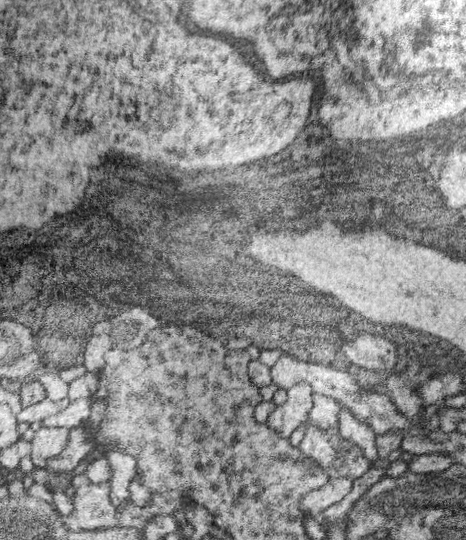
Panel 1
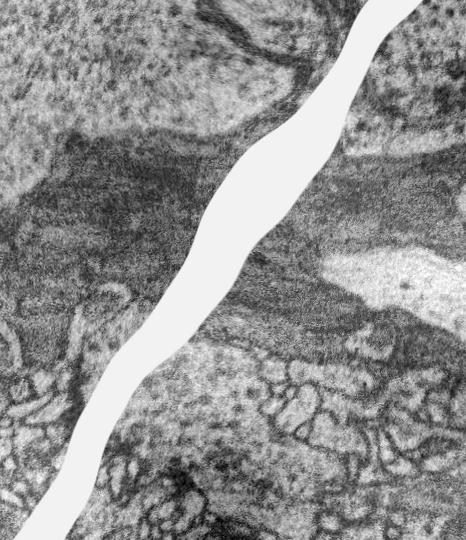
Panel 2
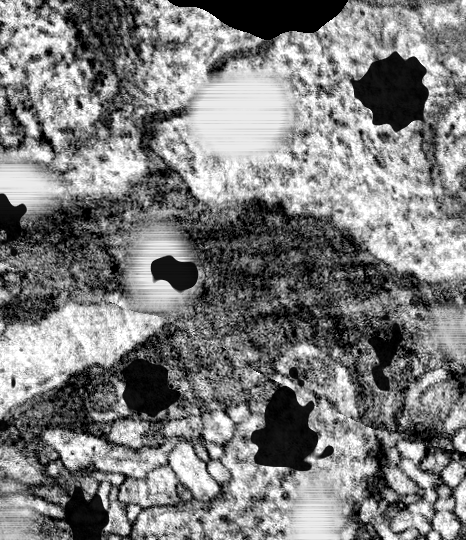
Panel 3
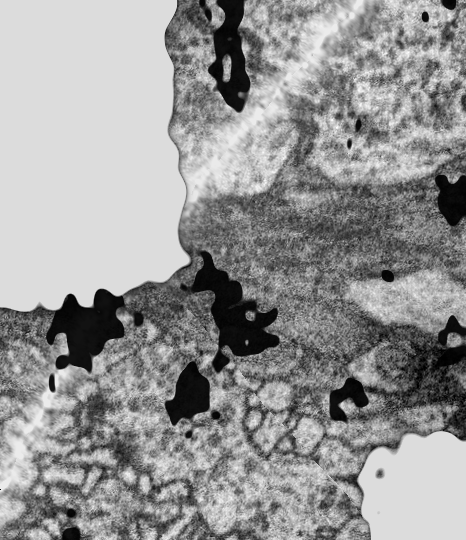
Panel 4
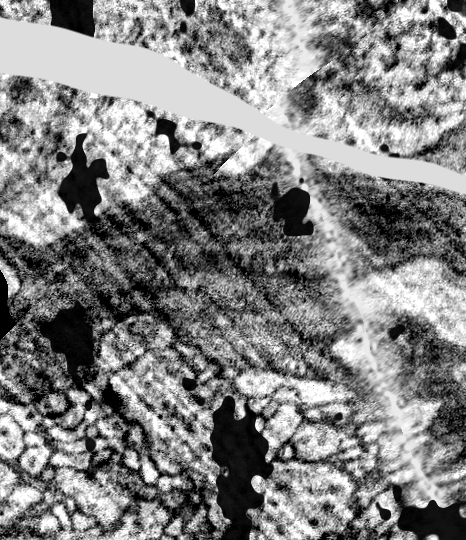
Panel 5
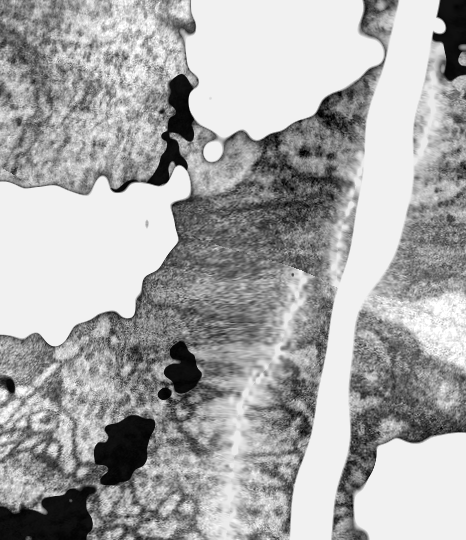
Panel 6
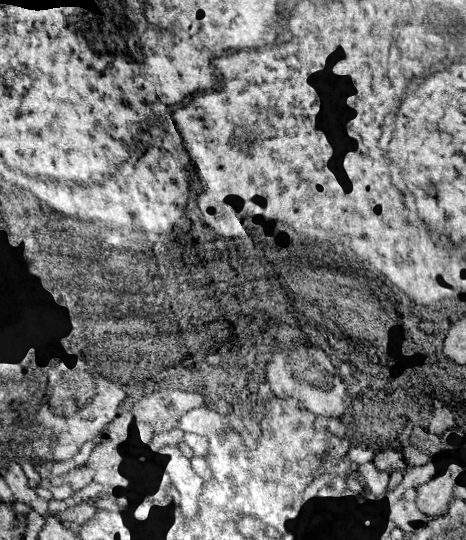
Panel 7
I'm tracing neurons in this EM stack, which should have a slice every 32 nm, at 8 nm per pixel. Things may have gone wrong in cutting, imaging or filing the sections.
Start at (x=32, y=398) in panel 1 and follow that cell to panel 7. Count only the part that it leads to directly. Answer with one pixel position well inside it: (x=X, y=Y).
(x=390, y=461)

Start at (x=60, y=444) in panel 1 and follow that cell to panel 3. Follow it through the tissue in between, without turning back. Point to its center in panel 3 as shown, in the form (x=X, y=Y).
(x=426, y=509)

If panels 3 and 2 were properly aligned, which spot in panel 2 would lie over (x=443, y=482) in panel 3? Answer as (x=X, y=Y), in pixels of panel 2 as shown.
(x=11, y=409)

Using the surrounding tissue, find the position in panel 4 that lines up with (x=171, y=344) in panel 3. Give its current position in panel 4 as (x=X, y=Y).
(x=315, y=314)

